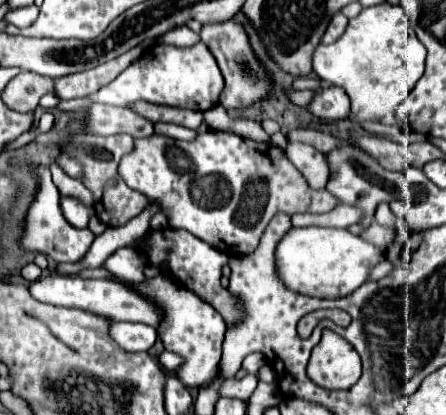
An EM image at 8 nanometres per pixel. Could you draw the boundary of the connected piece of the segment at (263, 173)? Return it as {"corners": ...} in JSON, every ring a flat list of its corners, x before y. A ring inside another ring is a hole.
{"corners":[[207,131,191,143,163,137,157,133,145,139,135,139,133,149,123,155,117,171,131,189,163,205,163,209,167,211,169,227,183,227,225,255,249,253,251,249,255,249,261,233,277,211,287,211,289,215,327,213,339,203,327,191,313,191,281,149,265,143,255,143,227,131]]}

